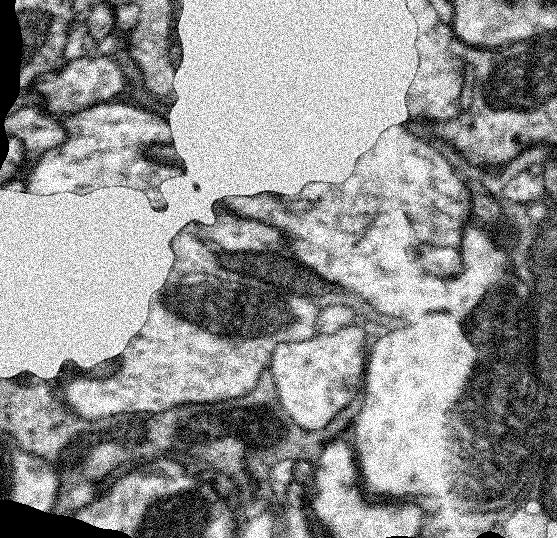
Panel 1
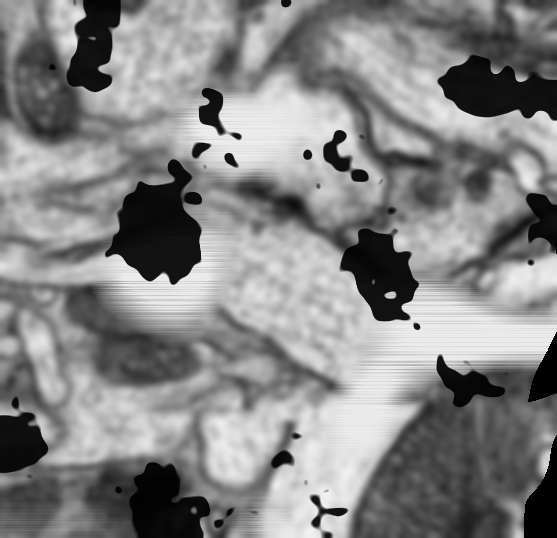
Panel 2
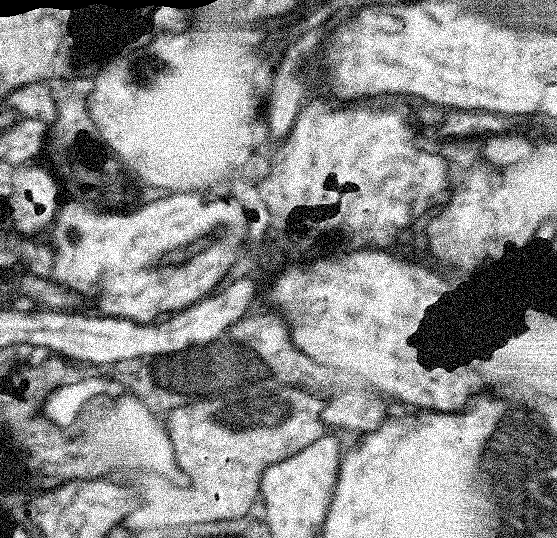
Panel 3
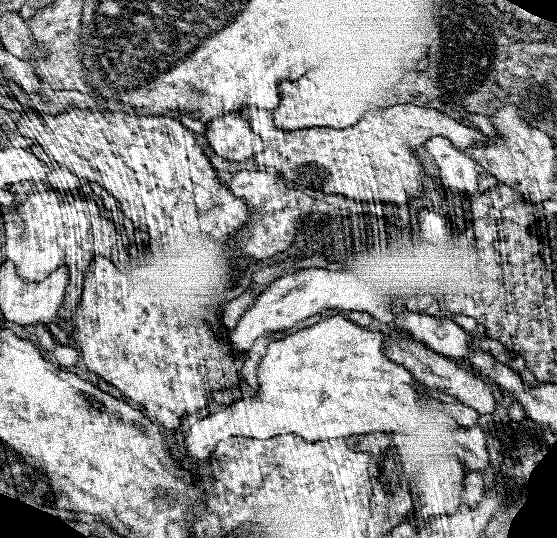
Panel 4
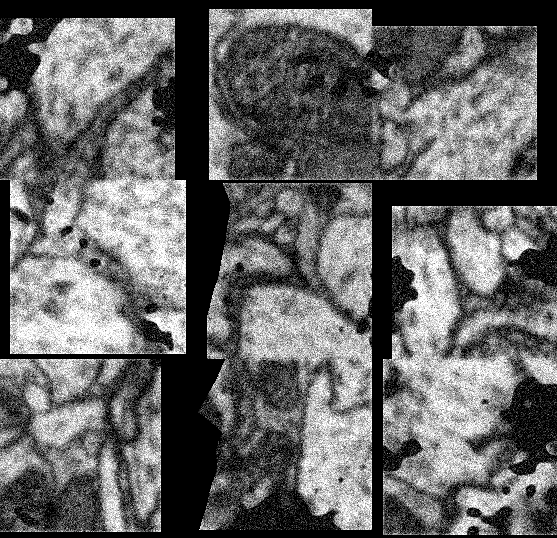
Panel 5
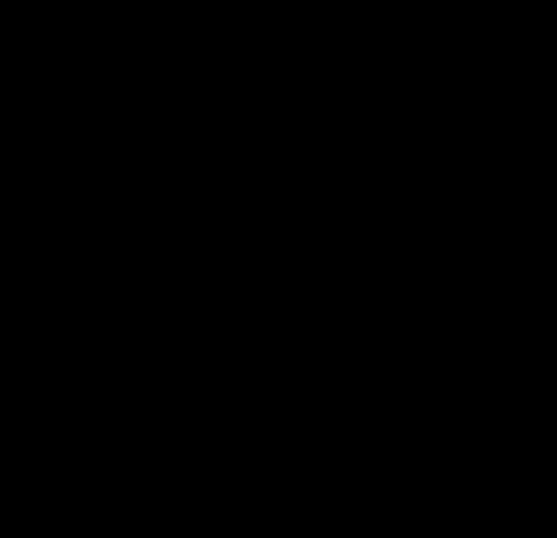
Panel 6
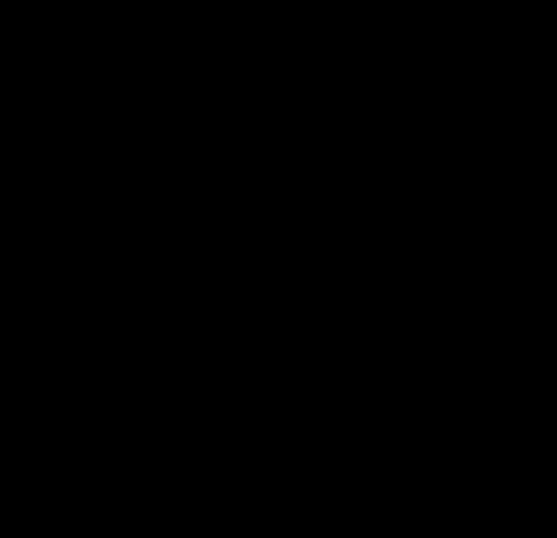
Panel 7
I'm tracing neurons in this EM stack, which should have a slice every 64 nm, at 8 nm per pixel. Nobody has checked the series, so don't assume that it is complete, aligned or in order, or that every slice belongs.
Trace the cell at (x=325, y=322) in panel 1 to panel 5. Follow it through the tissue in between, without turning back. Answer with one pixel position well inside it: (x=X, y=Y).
(x=394, y=148)

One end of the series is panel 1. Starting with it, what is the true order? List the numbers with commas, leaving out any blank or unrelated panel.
1, 5, 2, 3, 4

